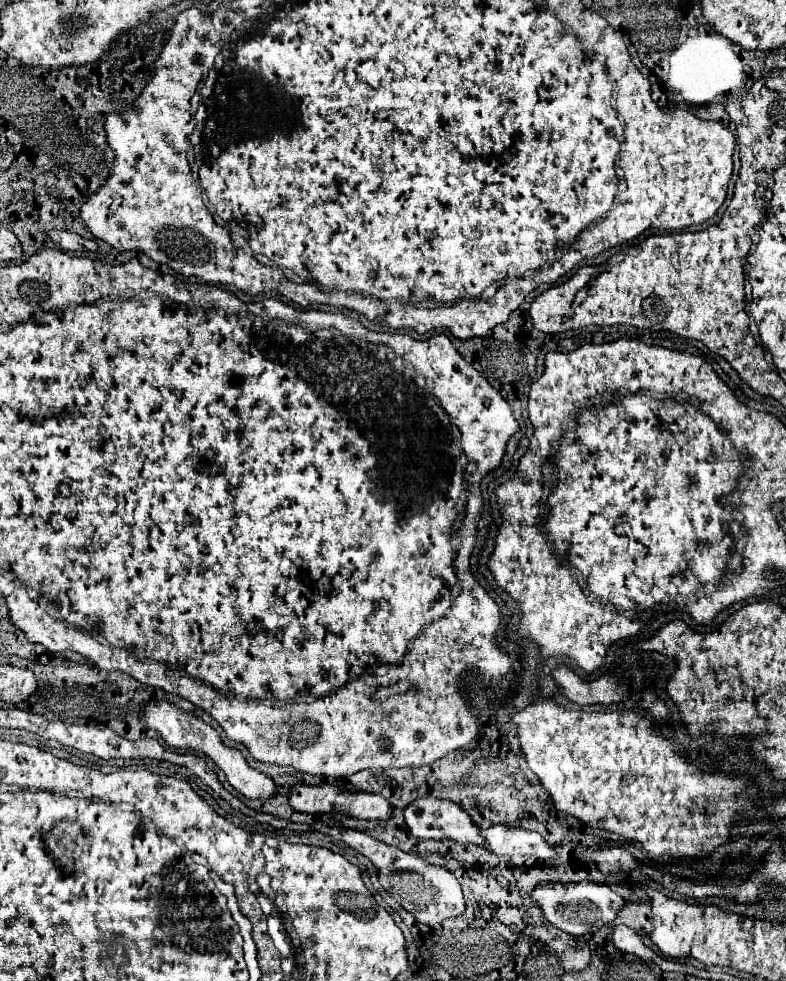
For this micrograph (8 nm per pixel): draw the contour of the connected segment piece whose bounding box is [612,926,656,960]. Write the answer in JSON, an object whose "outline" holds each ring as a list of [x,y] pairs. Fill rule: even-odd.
{"outline":[[[616,926],[612,930],[612,944],[620,952],[634,954],[634,956],[638,956],[642,960],[654,960],[656,958],[656,952],[652,952],[648,946],[644,946],[640,936],[632,928],[628,928],[628,926]]]}

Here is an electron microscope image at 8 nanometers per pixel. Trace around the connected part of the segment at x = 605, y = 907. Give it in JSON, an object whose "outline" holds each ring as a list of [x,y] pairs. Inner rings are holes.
{"outline":[[[582,880],[582,882],[544,882],[544,884],[534,886],[532,900],[540,906],[546,922],[550,922],[558,930],[574,934],[574,936],[590,934],[594,930],[594,926],[602,928],[604,924],[612,922],[616,918],[618,908],[626,902],[620,894],[612,892],[608,884],[592,882],[592,880]]]}

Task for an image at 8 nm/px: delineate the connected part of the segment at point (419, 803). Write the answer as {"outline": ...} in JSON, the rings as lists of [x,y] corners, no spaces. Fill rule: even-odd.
{"outline":[[[422,796],[404,808],[404,820],[408,830],[416,838],[452,838],[462,844],[482,844],[478,826],[470,816],[454,802]]]}

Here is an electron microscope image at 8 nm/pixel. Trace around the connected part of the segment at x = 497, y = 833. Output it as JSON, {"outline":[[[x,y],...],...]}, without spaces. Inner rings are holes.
{"outline":[[[496,824],[490,828],[480,828],[480,834],[484,836],[484,848],[498,856],[534,856],[538,860],[548,860],[554,856],[554,850],[550,844],[532,830],[526,828],[514,828],[506,824]]]}

